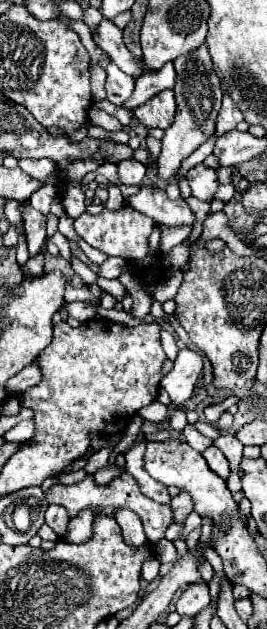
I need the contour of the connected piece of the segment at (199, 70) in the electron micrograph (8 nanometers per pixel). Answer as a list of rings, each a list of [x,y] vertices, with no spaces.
[[[206,43],[200,45],[196,51],[192,51],[190,55],[178,57],[174,61],[174,67],[178,75],[176,87],[174,87],[178,109],[176,109],[174,123],[164,131],[162,151],[160,151],[160,157],[156,159],[156,171],[158,171],[156,177],[160,181],[170,181],[178,173],[182,161],[188,155],[192,155],[208,137],[212,137],[216,129],[216,115],[220,111],[220,101],[222,101],[220,79],[212,67],[212,59],[210,59]]]

